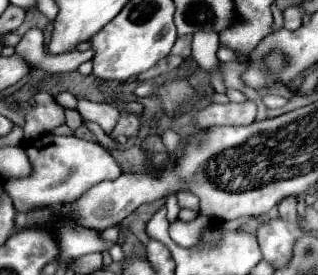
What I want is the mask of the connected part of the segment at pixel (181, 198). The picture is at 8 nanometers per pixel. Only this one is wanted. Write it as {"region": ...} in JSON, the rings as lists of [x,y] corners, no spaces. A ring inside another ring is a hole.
{"region":[[[180,191],[176,196],[181,207],[189,207],[189,209],[199,211],[198,198],[190,191]]]}

